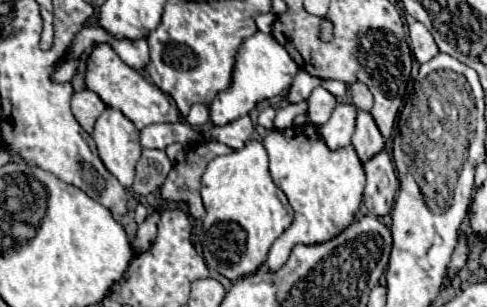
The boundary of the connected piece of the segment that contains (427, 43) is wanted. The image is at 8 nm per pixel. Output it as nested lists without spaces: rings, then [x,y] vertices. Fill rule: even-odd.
[[[414,21],[408,25],[408,29],[410,29],[410,43],[412,43],[410,47],[412,47],[412,53],[418,63],[426,63],[434,55],[438,55],[438,47],[436,47],[430,31],[426,31],[426,27],[422,23]]]

